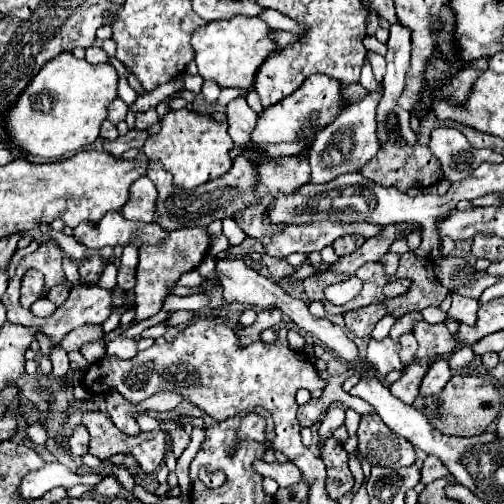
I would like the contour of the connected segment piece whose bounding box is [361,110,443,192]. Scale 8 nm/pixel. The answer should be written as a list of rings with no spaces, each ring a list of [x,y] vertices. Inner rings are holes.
[[[431,110],[431,112],[421,120],[421,132],[417,134],[417,138],[419,138],[417,146],[415,146],[415,148],[407,148],[405,144],[397,146],[397,144],[393,142],[393,138],[395,138],[393,128],[395,128],[395,124],[397,124],[397,116],[395,116],[395,114],[389,114],[389,120],[391,120],[391,124],[389,124],[389,126],[391,126],[391,142],[387,142],[387,144],[383,144],[383,146],[379,148],[379,152],[375,154],[375,158],[371,158],[371,160],[363,166],[361,174],[363,174],[365,178],[373,180],[375,184],[399,188],[399,192],[407,192],[409,188],[427,188],[427,186],[437,184],[437,182],[443,178],[443,172],[441,172],[441,168],[439,168],[439,160],[435,160],[435,156],[431,156],[431,150],[427,148],[427,140],[429,140],[429,136],[431,136],[431,132],[433,132],[435,128],[441,128],[441,126],[443,126],[443,122],[437,120],[435,114],[433,114],[433,110]]]

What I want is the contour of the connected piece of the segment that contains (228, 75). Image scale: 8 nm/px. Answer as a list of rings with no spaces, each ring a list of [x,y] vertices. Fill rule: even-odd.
[[[233,16],[229,20],[215,20],[197,28],[191,36],[195,64],[205,80],[215,80],[221,88],[251,88],[261,62],[277,50],[277,44],[267,36],[267,24],[261,18]]]

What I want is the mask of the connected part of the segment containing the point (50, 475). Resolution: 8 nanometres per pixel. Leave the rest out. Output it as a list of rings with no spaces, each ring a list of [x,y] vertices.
[[[45,462],[43,468],[29,472],[21,482],[21,496],[25,500],[35,500],[47,494],[49,490],[63,486],[71,488],[77,484],[95,485],[102,480],[102,476],[96,473],[73,474],[67,466],[59,462]]]

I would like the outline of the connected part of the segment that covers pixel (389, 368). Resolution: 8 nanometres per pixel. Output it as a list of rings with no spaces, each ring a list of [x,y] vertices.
[[[389,336],[383,340],[371,340],[367,348],[367,360],[377,366],[377,372],[381,376],[397,370],[401,372],[405,366],[399,360],[399,342],[391,340]]]

